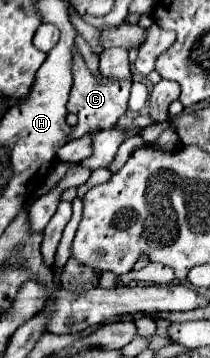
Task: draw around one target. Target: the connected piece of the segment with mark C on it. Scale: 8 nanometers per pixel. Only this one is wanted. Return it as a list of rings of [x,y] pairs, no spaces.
[[[74,49],[74,85],[70,91],[70,101],[68,101],[68,111],[78,115],[78,125],[74,127],[70,139],[78,139],[88,131],[94,129],[110,129],[116,125],[118,117],[126,113],[126,101],[130,95],[132,81],[130,79],[116,79],[116,77],[104,77],[104,75],[94,75],[88,69],[85,61],[80,57],[78,49]]]

